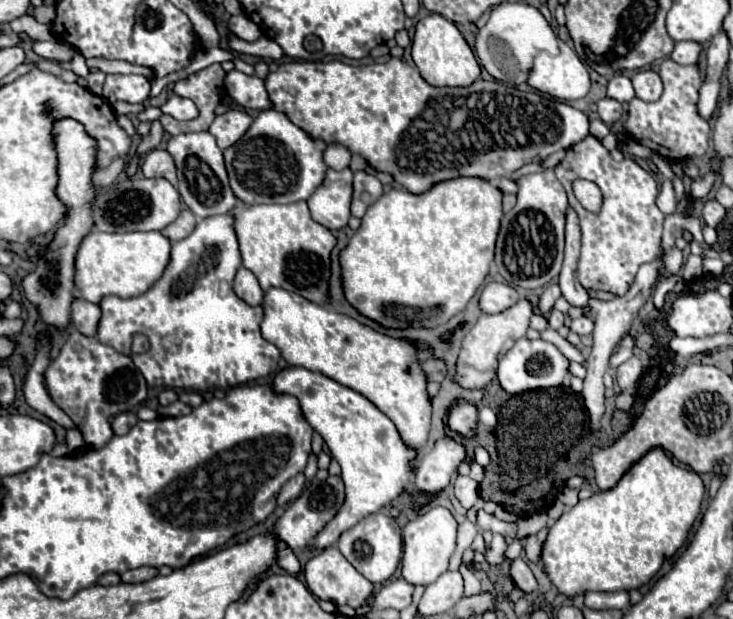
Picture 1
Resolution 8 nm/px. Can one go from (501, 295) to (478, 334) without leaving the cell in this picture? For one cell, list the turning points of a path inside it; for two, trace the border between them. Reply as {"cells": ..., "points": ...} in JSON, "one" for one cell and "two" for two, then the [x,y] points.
{"cells":"two","points":[[481,313],[500,314],[500,312],[507,310],[510,306],[514,306],[518,300],[521,300],[522,295]]}

